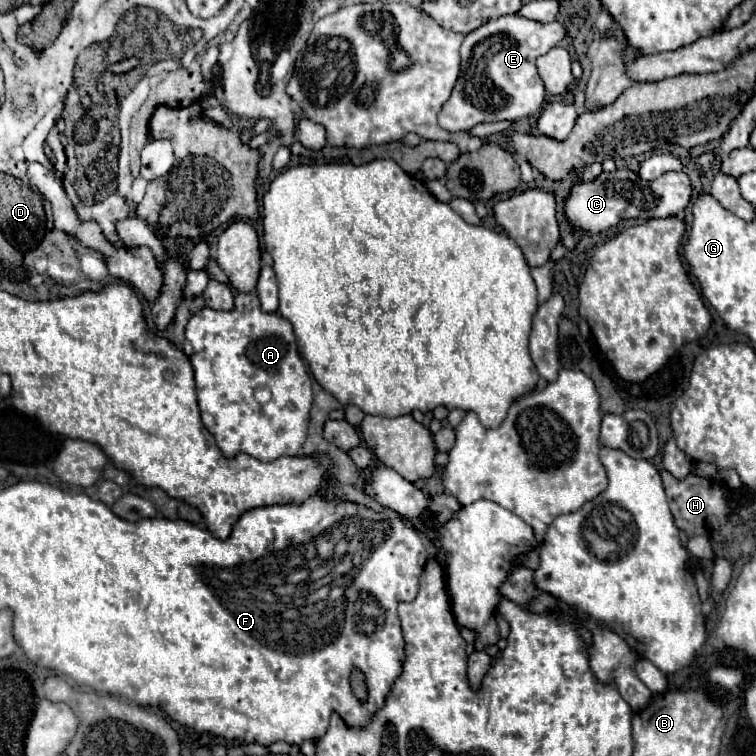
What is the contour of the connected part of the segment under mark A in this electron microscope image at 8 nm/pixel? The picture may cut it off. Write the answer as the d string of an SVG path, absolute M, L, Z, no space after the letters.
M235 292L235 308L231 312L217 312L211 308L203 308L187 322L185 334L187 342L193 346L191 366L195 374L201 418L205 428L215 436L223 456L233 458L243 452L261 462L271 462L281 456L299 456L307 436L313 396L311 396L311 378L297 352L293 326L289 324L289 320L285 320L281 314L275 312L273 314L263 312L255 292L249 294Z

